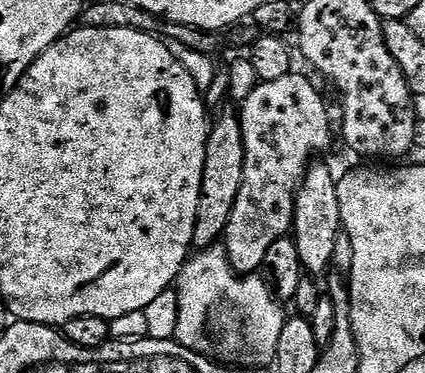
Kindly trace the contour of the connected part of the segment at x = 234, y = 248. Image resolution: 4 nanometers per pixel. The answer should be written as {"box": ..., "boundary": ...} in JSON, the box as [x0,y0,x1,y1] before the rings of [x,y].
{"box":[221,71,331,273],"boundary":[[[292,71],[285,75],[285,79],[273,79],[272,81],[259,81],[256,89],[243,101],[243,113],[238,114],[239,122],[245,135],[245,179],[241,179],[241,191],[237,191],[237,203],[233,203],[233,211],[229,215],[229,227],[223,233],[221,242],[227,250],[229,263],[239,273],[259,273],[265,266],[265,255],[269,252],[269,247],[277,243],[279,237],[288,236],[292,232],[295,223],[295,192],[299,189],[303,177],[307,173],[308,165],[312,164],[314,153],[323,153],[331,145],[331,117],[327,114],[327,105],[323,102],[321,94],[315,90],[315,85],[307,77],[298,77],[298,72]]]}

